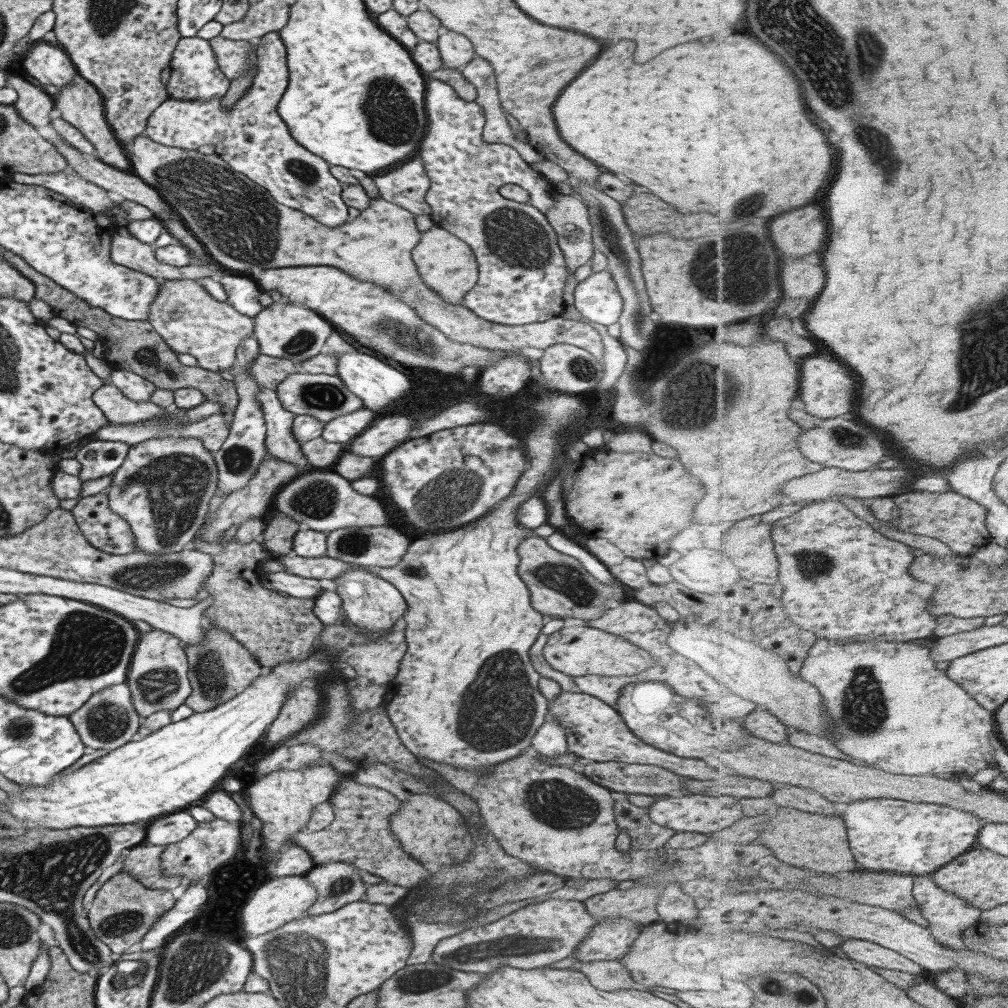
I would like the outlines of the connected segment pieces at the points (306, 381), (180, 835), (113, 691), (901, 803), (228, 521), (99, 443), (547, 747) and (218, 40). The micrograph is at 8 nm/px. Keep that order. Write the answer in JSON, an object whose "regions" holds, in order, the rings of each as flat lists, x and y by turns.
{"regions":[[[295,372,278,384,276,392,281,405,288,412,293,412,295,415,314,416,323,423,363,408,362,400,342,382,338,375]],[[186,810,164,815,149,822,142,844,164,846,184,840,198,823]],[[126,683,110,686,95,692,86,703,77,708,69,719,73,722,82,742,89,749,114,750,123,744,130,742,136,732,140,732,142,718,134,708,131,691]],[[872,798,856,800,841,808,848,823,851,847,858,859,858,871,899,872,900,874,935,874,941,868,954,862,959,856,977,848,980,831,988,822,976,813,936,803,916,803,894,798]],[[269,454,258,467,257,473,252,477,252,480,249,480,244,488,231,492,217,505,209,509,198,535,201,535,204,541,212,543,221,534,224,534,228,528,232,528,232,526,239,527,246,520,250,520,250,518,260,518,268,510,268,506,273,504,279,489,305,471,303,466,296,466,291,462,278,460,275,456]],[[96,439,85,443,75,456,81,464,79,479,92,480,112,475,124,462,129,444]],[[550,714,531,740,540,756,555,757,567,751,568,741,564,727]],[[218,35,211,38,209,43,216,55,220,71,228,80,236,80,244,72,256,74,258,58,255,55,255,41,230,40]]]}

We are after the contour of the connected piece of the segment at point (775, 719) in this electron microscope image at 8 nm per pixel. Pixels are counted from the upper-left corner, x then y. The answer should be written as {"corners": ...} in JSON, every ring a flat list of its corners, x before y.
{"corners":[[756,708,748,715,748,720,745,720,744,726,760,738,773,743,788,744,790,727,782,722,779,716,766,708]]}

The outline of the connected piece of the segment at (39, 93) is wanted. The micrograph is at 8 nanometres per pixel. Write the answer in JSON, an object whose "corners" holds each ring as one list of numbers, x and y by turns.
{"corners":[[10,74,7,84,18,94,13,108,24,119,24,122,28,122,36,129,51,124,50,111,54,107,54,97,42,88,36,88,21,76]]}

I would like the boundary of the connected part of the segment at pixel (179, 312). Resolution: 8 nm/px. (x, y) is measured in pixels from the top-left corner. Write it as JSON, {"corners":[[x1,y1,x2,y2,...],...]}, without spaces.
{"corners":[[162,280,161,289,151,304,148,322,158,332,158,336,172,348,177,355,191,354,198,359,197,366,212,372,224,372,235,363,236,351,242,341,252,337,255,320,237,311,229,302,216,300,202,285,195,280]]}

